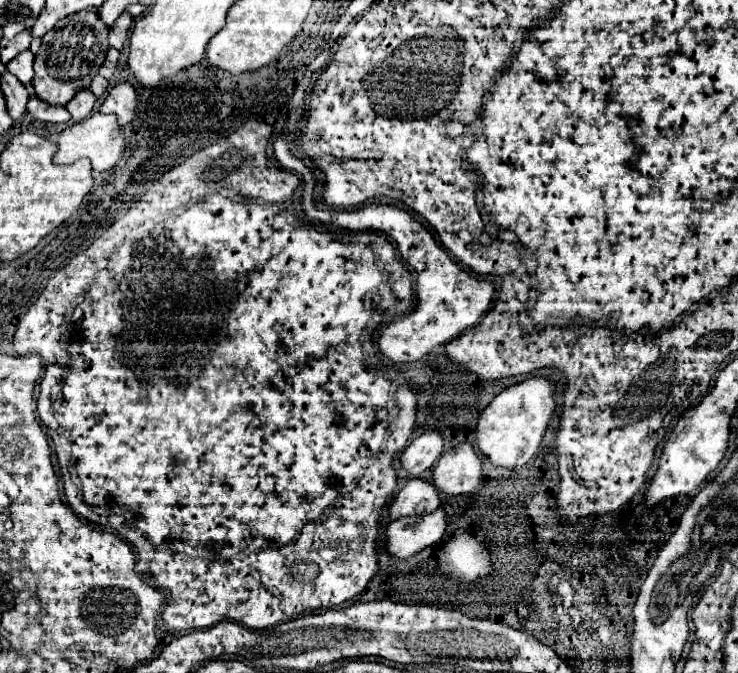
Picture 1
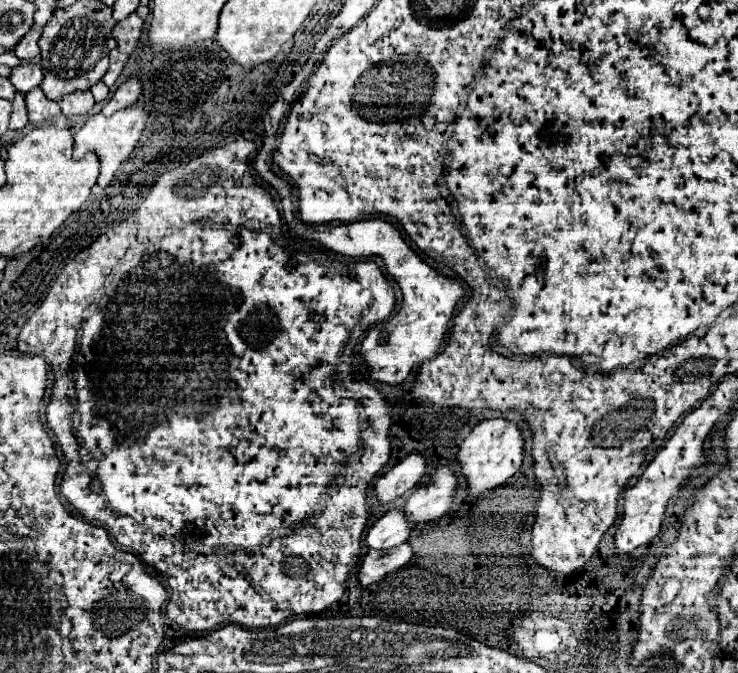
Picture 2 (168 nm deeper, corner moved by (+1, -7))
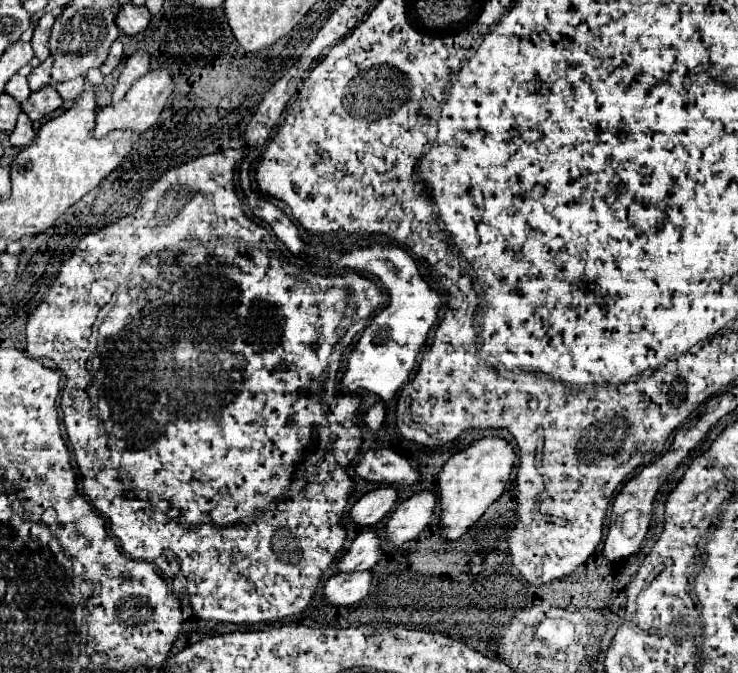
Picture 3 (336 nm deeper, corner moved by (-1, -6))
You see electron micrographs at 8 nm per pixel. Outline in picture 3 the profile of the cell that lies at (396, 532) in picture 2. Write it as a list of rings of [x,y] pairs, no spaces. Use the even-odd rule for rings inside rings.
[[[365,529],[357,535],[351,549],[345,553],[341,563],[337,563],[335,573],[347,571],[367,571],[383,557],[383,539],[373,531]]]

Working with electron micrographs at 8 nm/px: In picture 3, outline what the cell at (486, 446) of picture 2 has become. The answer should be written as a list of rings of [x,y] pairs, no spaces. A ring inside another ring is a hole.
[[[487,435],[475,439],[469,447],[451,455],[439,473],[439,499],[441,499],[441,525],[443,539],[459,539],[483,513],[501,497],[515,467],[515,449],[511,441],[501,435]]]

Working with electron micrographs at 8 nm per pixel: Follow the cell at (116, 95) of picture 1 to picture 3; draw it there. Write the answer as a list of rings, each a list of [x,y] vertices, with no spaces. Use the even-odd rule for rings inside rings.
[[[137,51],[135,55],[131,55],[127,59],[127,65],[121,71],[119,83],[115,85],[115,91],[113,91],[113,103],[117,103],[121,97],[125,97],[129,87],[147,73],[149,73],[149,53],[147,51]]]

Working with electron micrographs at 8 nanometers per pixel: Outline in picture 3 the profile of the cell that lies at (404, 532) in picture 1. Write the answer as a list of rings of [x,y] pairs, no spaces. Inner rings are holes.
[[[351,571],[339,573],[327,579],[325,595],[331,605],[353,605],[361,601],[369,593],[369,585],[373,581],[371,571]]]

